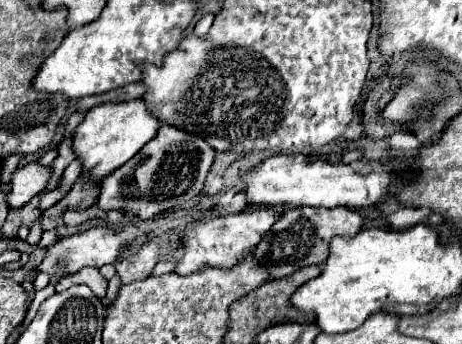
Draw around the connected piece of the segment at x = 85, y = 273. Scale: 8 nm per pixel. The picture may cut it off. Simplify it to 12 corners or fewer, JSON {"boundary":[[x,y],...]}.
{"boundary":[[84,267],[62,277],[56,291],[88,285],[96,297],[106,295],[106,281],[94,267]]}

